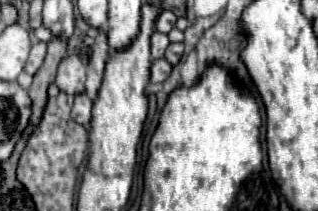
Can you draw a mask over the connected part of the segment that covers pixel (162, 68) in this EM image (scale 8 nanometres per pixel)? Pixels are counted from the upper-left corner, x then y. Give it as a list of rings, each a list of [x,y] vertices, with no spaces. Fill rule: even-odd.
[[[156,59],[152,63],[152,73],[150,73],[150,83],[164,83],[170,77],[172,65],[166,59]]]

